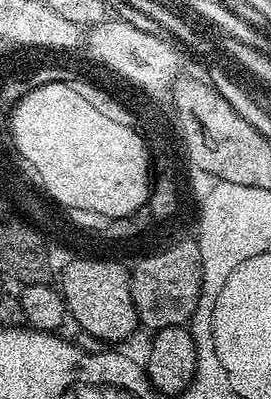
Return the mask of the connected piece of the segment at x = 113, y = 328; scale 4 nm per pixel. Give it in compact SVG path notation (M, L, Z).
M70 261L60 269L61 284L59 291L65 300L65 311L89 336L97 340L106 340L106 345L117 346L136 328L139 328L137 311L129 302L129 288L126 285L125 272L121 268L113 268L113 264Z

